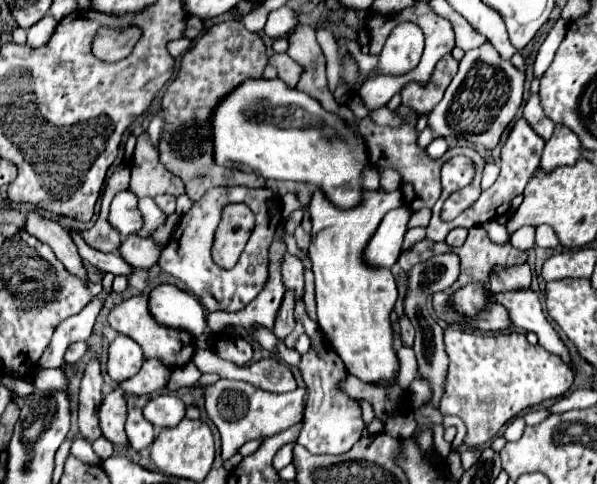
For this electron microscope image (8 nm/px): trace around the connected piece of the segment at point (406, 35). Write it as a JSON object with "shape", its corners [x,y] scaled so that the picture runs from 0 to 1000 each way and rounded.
{"shape":[[[690,45],[667,50],[637,107],[637,132],[623,153],[677,153],[690,145],[707,116],[710,74]]]}

